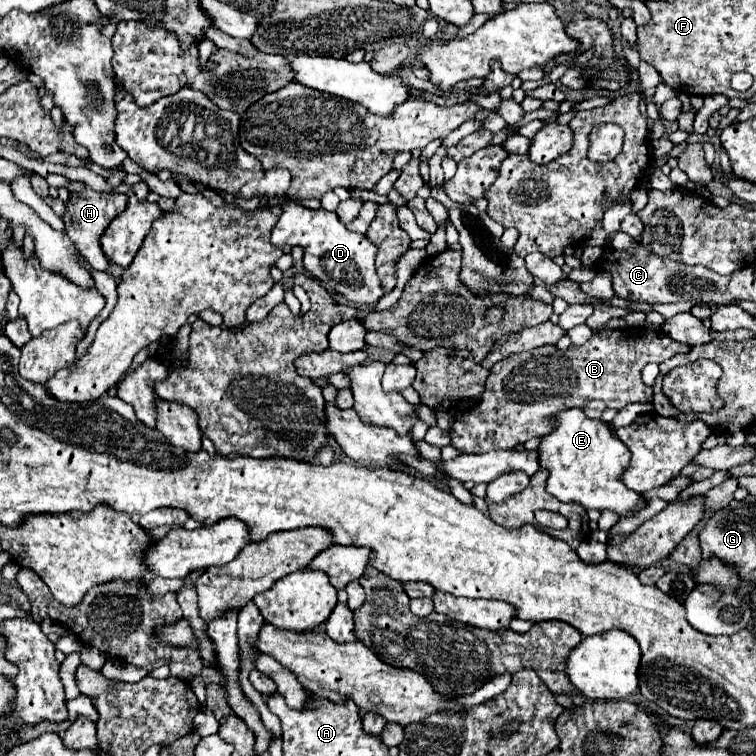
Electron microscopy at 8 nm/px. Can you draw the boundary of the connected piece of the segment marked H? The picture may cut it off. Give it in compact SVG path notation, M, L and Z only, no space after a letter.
M86 187L86 189L84 189L82 193L78 193L78 195L70 195L68 211L66 211L66 215L64 215L66 233L68 233L68 237L78 245L76 249L80 249L80 253L84 253L84 257L88 259L88 263L92 265L92 269L108 271L110 259L104 257L102 245L100 245L100 237L104 235L104 229L108 229L108 225L126 209L126 205L128 205L128 197L126 197L126 195L98 193L98 191L92 191L90 187Z

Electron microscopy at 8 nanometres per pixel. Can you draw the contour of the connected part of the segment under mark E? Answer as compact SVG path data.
M570 409L556 415L556 429L542 437L538 447L542 469L550 471L548 493L560 501L574 501L586 511L614 511L620 517L636 517L646 505L640 493L628 489L622 473L628 469L630 451L600 419L584 417L582 409Z

